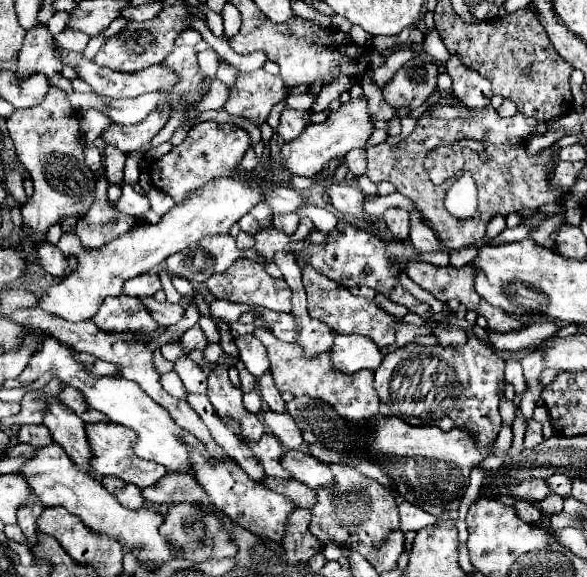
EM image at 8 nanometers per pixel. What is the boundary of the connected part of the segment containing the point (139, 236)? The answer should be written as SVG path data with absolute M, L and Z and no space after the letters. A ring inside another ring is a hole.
M237 177L213 179L211 183L197 189L187 201L175 205L167 215L161 217L157 225L135 227L133 231L121 235L119 239L99 249L83 249L77 235L65 233L59 239L57 247L65 255L75 255L79 265L59 285L49 287L45 297L37 303L37 307L73 323L91 319L105 297L121 295L121 287L127 279L157 269L169 255L179 253L187 247L195 247L203 237L229 233L229 227L237 223L245 213L249 213L249 209L259 203L261 195L263 189L257 183L243 183Z

